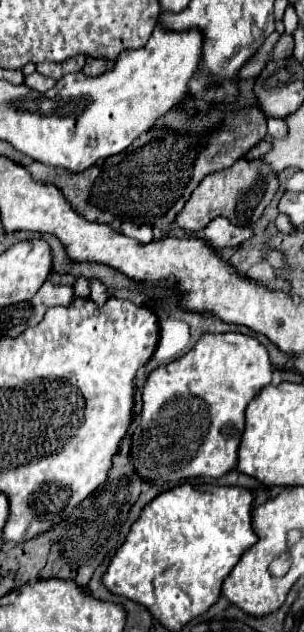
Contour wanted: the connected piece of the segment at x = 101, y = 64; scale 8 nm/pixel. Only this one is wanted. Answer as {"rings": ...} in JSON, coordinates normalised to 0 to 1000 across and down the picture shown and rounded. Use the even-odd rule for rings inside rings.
{"rings":[[[286,92],[286,101],[273,108],[280,117],[293,117],[299,123],[345,117],[345,111],[365,111],[372,98],[365,95],[339,95],[339,92]]]}

